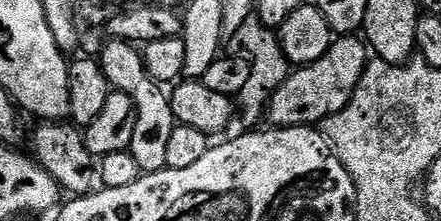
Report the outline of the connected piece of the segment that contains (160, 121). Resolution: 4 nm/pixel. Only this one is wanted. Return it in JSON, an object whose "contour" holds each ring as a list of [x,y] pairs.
{"contour":[[[110,39],[107,42],[100,49],[100,64],[104,75],[117,92],[126,93],[134,101],[138,114],[128,151],[136,159],[136,163],[140,163],[143,174],[155,173],[166,168],[168,143],[176,124],[170,98],[167,90],[162,90],[165,88],[150,78],[146,64],[142,61],[142,53],[134,50],[137,48],[131,42],[121,39]]]}

